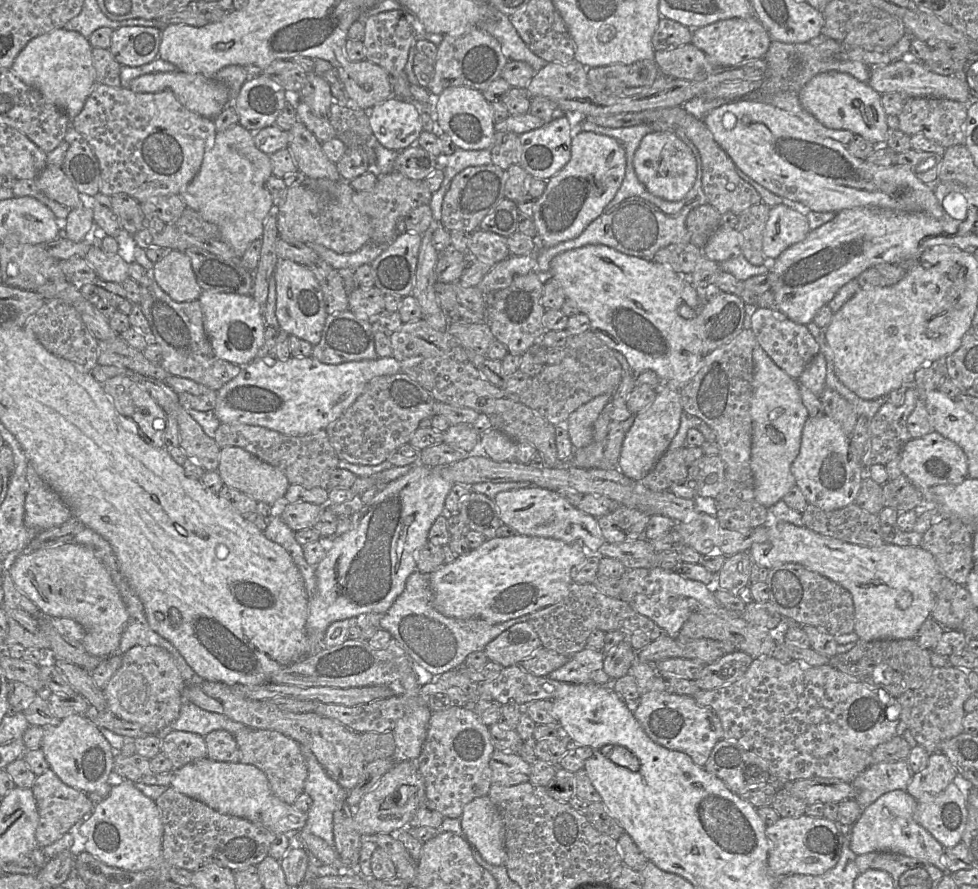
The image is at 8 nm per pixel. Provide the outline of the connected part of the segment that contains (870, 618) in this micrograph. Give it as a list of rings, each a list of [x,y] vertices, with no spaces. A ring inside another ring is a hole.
[[[789,522],[768,523],[769,538],[762,543],[754,543],[750,548],[753,562],[772,569],[784,563],[798,563],[819,573],[848,590],[855,608],[854,633],[864,641],[880,639],[913,639],[922,624],[931,617],[936,596],[944,577],[933,555],[921,546],[899,546],[884,543],[880,546],[865,547],[823,536],[805,526]]]

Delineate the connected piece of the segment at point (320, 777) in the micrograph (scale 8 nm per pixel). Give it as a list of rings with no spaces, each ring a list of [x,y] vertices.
[[[301,746],[301,750],[308,768],[304,793],[312,799],[303,831],[318,836],[334,846],[334,812],[347,800],[348,791],[326,773],[310,749]]]

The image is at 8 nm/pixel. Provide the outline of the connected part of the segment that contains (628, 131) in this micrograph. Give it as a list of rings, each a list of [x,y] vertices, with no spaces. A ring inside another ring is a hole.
[[[587,118],[582,122],[582,131],[593,132],[615,138],[624,147],[626,153],[626,161],[632,161],[642,138],[654,132],[652,126],[647,124],[639,124],[630,127],[609,128],[598,126]]]

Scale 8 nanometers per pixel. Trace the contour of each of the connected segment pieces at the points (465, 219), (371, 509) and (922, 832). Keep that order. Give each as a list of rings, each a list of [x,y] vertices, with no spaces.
[[[493,163],[465,168],[454,176],[444,196],[440,223],[449,232],[462,230],[472,233],[483,218],[505,199],[506,180],[506,170]]]
[[[415,464],[410,471],[384,485],[379,492],[351,516],[351,526],[341,536],[327,541],[326,554],[315,566],[316,588],[309,597],[306,632],[309,654],[322,646],[328,626],[336,621],[356,618],[360,614],[385,614],[401,595],[408,577],[416,571],[414,553],[428,542],[434,521],[442,515],[445,499],[454,483],[440,475],[440,467]]]
[[[892,790],[864,808],[851,826],[850,849],[856,854],[891,852],[916,858],[946,872],[942,863],[944,847],[915,820],[917,800],[905,790]]]

